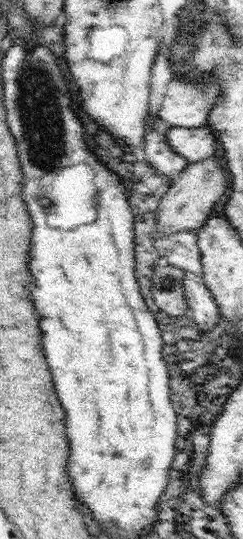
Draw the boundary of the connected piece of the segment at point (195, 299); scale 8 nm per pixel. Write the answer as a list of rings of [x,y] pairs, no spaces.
[[[187,273],[184,276],[183,285],[184,297],[186,297],[186,303],[188,303],[190,310],[189,314],[195,321],[198,332],[203,331],[205,333],[209,329],[214,329],[221,313],[212,292],[204,283],[204,279]]]

